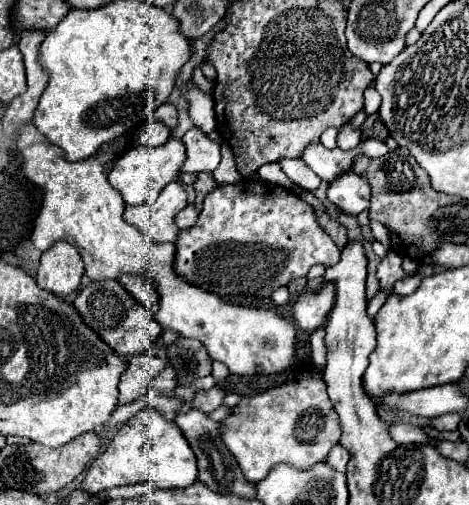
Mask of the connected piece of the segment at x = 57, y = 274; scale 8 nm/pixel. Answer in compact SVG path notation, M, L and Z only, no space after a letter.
M56 241L42 253L38 267L38 285L50 293L64 297L80 287L84 273L84 261L74 245L68 241Z

